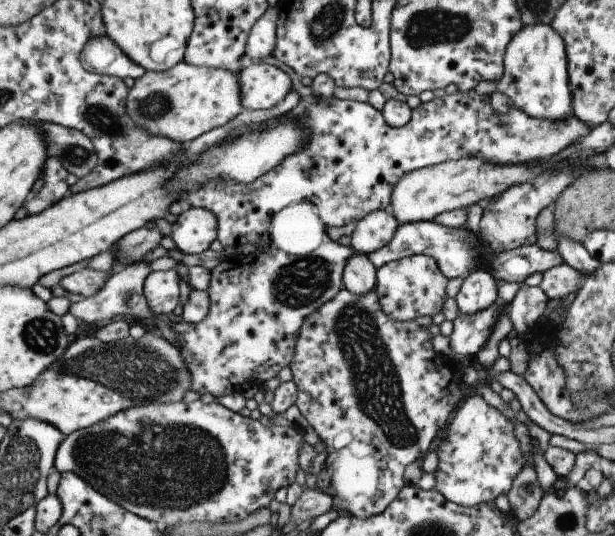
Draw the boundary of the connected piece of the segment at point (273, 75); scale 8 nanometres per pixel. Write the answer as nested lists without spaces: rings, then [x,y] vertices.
[[[252,63],[236,74],[240,103],[249,110],[267,110],[285,98],[291,80],[280,69],[266,63]]]

